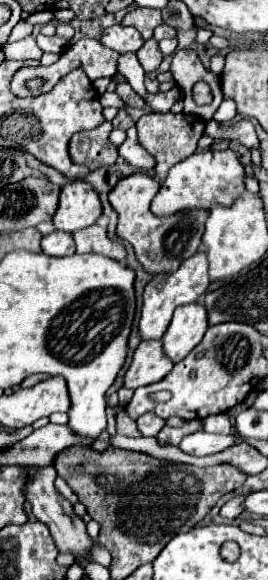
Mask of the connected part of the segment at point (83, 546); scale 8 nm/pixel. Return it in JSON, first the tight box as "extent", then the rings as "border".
{"extent":[25,466,93,556],"border":[[[45,466],[45,468],[25,468],[27,470],[27,476],[29,476],[29,482],[25,486],[25,494],[27,494],[27,500],[33,504],[33,514],[37,516],[37,520],[41,520],[43,524],[49,526],[51,530],[51,536],[59,548],[59,552],[73,552],[75,556],[83,556],[89,552],[89,548],[93,546],[93,540],[87,536],[87,530],[85,530],[85,522],[75,516],[73,512],[73,504],[69,500],[65,500],[53,486],[55,478],[57,478],[57,472],[53,466]]]}

